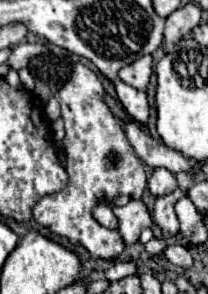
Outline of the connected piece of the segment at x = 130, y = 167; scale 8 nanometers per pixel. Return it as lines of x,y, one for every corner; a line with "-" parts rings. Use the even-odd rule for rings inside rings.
77,63
71,79
59,91
61,117
65,121
63,143
67,155
69,183
63,191
43,197
33,207
33,217
39,225
47,227
49,231
67,237
71,243
83,245
93,257
115,259
123,253
127,245
119,233
107,231
91,217
95,199
99,195
105,195
107,199
113,199
115,195
131,195
133,199
141,199
147,179
141,159
135,155
117,119
103,103
103,93
103,85
97,79
97,75
89,67

